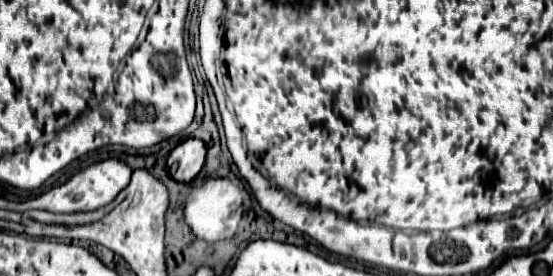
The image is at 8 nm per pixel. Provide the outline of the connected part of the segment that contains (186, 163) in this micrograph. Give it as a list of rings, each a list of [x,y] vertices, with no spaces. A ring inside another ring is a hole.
[[[188,138],[170,152],[170,156],[166,160],[168,174],[176,182],[190,184],[198,176],[198,172],[202,170],[204,158],[206,158],[204,142],[198,138]]]

